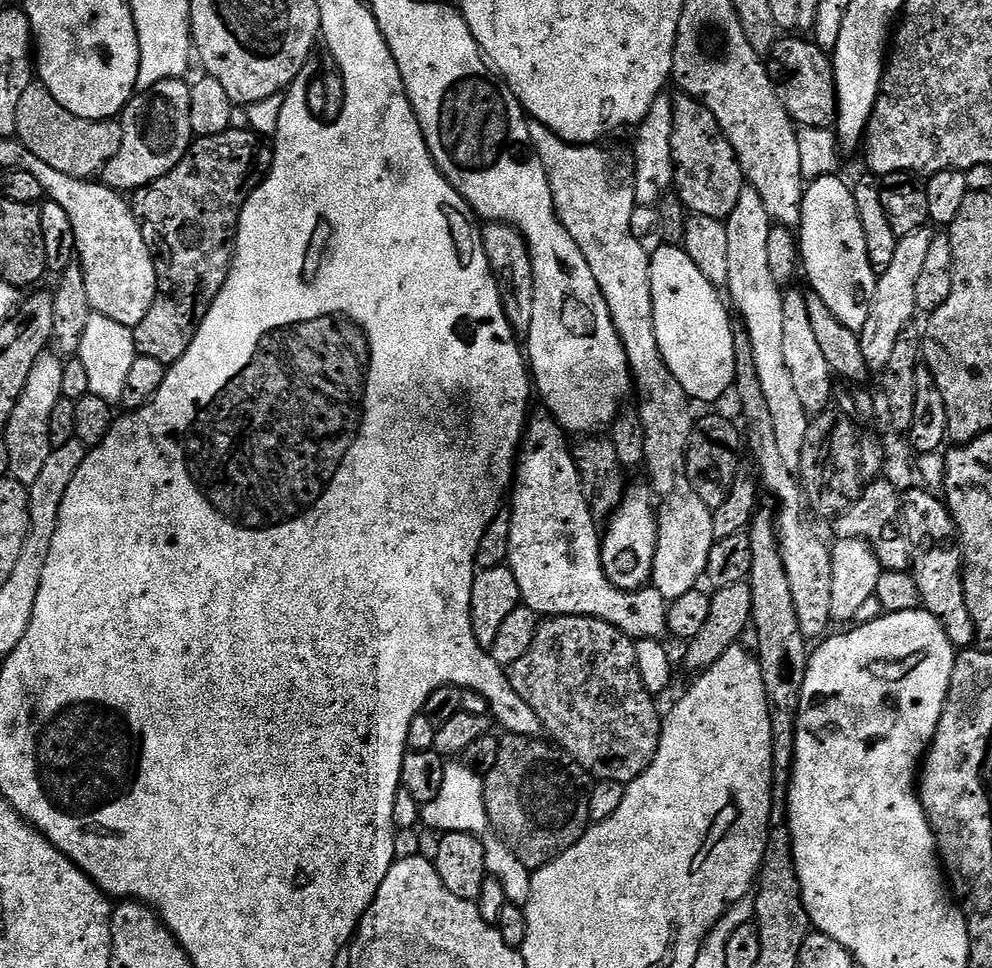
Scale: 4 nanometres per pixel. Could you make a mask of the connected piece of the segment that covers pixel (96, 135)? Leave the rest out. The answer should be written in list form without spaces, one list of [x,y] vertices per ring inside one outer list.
[[[39,82],[29,84],[26,90],[22,90],[22,99],[18,102],[18,114],[16,115],[16,136],[28,147],[30,154],[38,154],[42,162],[54,166],[54,170],[62,170],[62,174],[70,174],[79,180],[92,180],[103,173],[104,168],[118,154],[118,146],[122,146],[122,126],[119,119],[110,120],[87,120],[70,114],[46,90]]]

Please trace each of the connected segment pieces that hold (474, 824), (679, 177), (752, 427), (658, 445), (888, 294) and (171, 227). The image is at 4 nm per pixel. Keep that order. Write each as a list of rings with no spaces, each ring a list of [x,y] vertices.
[[[463,762],[445,763],[445,776],[442,778],[442,790],[438,790],[438,798],[434,802],[423,805],[423,827],[437,828],[437,833],[465,832],[476,836],[482,842],[482,850],[486,850],[486,866],[489,876],[498,878],[502,887],[506,889],[506,898],[509,904],[521,906],[530,902],[530,886],[532,885],[532,872],[506,846],[504,839],[492,829],[490,818],[486,814],[484,801],[484,781],[481,773],[470,770]]]
[[[677,95],[672,101],[674,130],[670,150],[674,162],[674,192],[694,216],[727,221],[738,206],[738,198],[746,187],[744,171],[740,169],[734,146],[726,138],[714,114],[693,96]]]
[[[733,323],[732,332],[734,334],[734,362],[736,363],[736,378],[734,381],[734,396],[740,399],[740,416],[744,419],[742,432],[746,437],[746,448],[752,451],[752,456],[756,459],[756,464],[760,467],[758,471],[759,481],[762,488],[769,492],[776,499],[774,523],[776,526],[776,537],[780,540],[780,557],[782,566],[786,566],[786,579],[790,582],[790,595],[794,598],[794,611],[798,614],[798,626],[802,628],[805,638],[820,638],[829,631],[828,624],[833,623],[830,614],[830,585],[832,583],[832,554],[829,545],[820,541],[818,533],[812,529],[810,521],[804,517],[806,513],[806,498],[802,493],[801,483],[798,481],[794,470],[782,462],[782,454],[778,450],[778,441],[774,435],[774,421],[770,415],[770,405],[766,402],[766,394],[762,392],[762,381],[758,378],[758,366],[754,364],[754,346],[750,346],[750,338],[744,330],[744,325]]]
[[[529,119],[528,129],[536,156],[542,166],[546,166],[556,216],[560,224],[566,226],[570,238],[578,242],[578,250],[582,250],[582,258],[586,258],[590,274],[594,274],[594,282],[598,282],[598,290],[602,290],[602,298],[606,298],[614,330],[618,330],[618,338],[622,338],[626,350],[635,391],[640,391],[638,411],[646,434],[644,464],[652,475],[651,491],[660,495],[656,513],[658,542],[650,584],[664,600],[671,602],[674,598],[682,598],[682,594],[705,579],[710,546],[717,538],[712,509],[694,494],[686,470],[688,443],[694,427],[693,405],[686,390],[682,390],[682,382],[674,378],[670,366],[666,366],[662,358],[654,326],[650,252],[632,233],[632,215],[638,211],[636,160],[627,147],[567,144],[554,134],[554,130],[534,119]]]
[[[925,226],[914,230],[914,234],[899,237],[890,267],[877,275],[874,302],[870,302],[870,318],[866,318],[866,326],[862,326],[858,333],[862,342],[862,354],[873,373],[883,373],[886,362],[890,362],[894,355],[898,334],[902,334],[902,330],[913,323],[912,316],[917,315],[914,290],[918,286],[918,277],[930,250],[930,242],[934,242],[936,235],[931,227]]]
[[[229,130],[220,136],[193,139],[188,153],[182,162],[178,162],[178,166],[174,166],[174,170],[170,170],[170,174],[150,182],[145,188],[137,188],[131,197],[132,213],[140,222],[142,238],[146,238],[146,246],[156,267],[154,306],[150,306],[150,314],[142,318],[139,326],[132,329],[137,356],[154,358],[157,362],[171,366],[179,362],[186,350],[190,350],[190,342],[194,342],[200,324],[206,318],[214,298],[218,298],[232,268],[240,210],[248,201],[248,195],[272,169],[273,149],[264,144],[267,144],[265,137],[251,130]]]

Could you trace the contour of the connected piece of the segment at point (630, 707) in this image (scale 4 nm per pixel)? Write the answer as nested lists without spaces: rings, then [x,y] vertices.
[[[593,616],[547,617],[536,629],[534,646],[530,646],[530,650],[526,650],[526,654],[522,654],[522,658],[518,658],[518,662],[510,665],[507,669],[507,674],[509,682],[514,686],[514,690],[518,694],[518,698],[522,698],[522,702],[526,702],[526,706],[530,706],[530,710],[534,710],[534,714],[538,714],[545,733],[564,751],[569,752],[588,771],[589,776],[596,780],[609,780],[610,782],[618,782],[627,786],[633,780],[637,780],[654,762],[654,758],[660,749],[662,712],[660,716],[659,710],[656,709],[657,701],[649,694],[642,682],[640,671],[638,670],[638,662],[636,661],[636,646],[632,637],[622,634],[622,630],[610,626],[610,622],[602,622]]]

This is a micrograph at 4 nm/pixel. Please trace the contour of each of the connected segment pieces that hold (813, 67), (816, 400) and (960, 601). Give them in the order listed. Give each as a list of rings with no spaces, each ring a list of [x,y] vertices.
[[[781,37],[768,56],[769,75],[777,84],[779,100],[783,108],[790,114],[797,127],[803,128],[829,128],[835,125],[836,120],[836,75],[829,53],[822,51],[809,39]]]
[[[789,287],[784,292],[782,306],[782,351],[786,357],[786,366],[790,369],[790,378],[794,382],[798,398],[809,414],[819,414],[829,407],[832,400],[832,380],[834,373],[822,355],[822,349],[810,323],[810,314],[806,311],[806,298],[801,289]]]
[[[916,486],[900,497],[900,515],[904,518],[904,530],[912,547],[911,574],[918,582],[918,592],[923,611],[943,626],[953,648],[968,650],[976,644],[974,622],[970,610],[966,610],[964,589],[964,558],[960,555],[956,524],[947,503],[937,493],[923,486]]]

